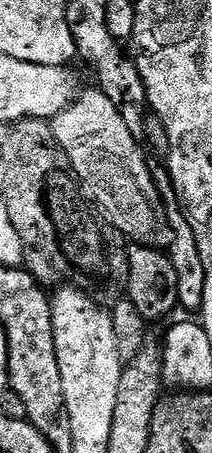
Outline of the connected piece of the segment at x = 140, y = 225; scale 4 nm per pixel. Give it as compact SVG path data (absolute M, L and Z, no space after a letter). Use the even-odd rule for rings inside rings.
M100 88L88 90L69 109L52 119L54 138L63 148L82 191L94 203L97 201L101 205L100 213L118 232L138 246L168 247L171 238L167 233L169 221L165 215L165 204L157 191L150 163L145 163L146 151L138 135L123 124L123 116L119 116ZM149 222L157 227L140 234L140 230L148 228Z

